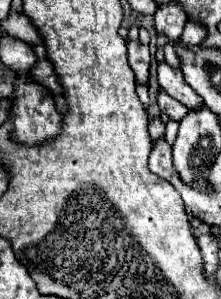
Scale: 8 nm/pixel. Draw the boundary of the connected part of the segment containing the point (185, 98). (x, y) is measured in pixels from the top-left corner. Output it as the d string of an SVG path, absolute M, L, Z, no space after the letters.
M162 62L158 64L158 82L166 94L182 102L188 110L198 110L204 106L204 100L200 100L200 96L196 96L196 92L184 82L182 70L170 68L166 62Z

